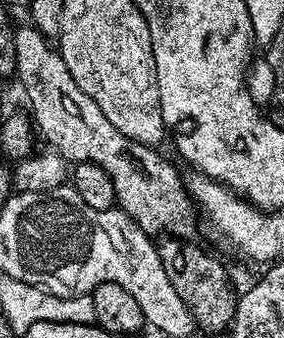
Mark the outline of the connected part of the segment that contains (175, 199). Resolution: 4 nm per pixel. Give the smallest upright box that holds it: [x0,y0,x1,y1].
[16,25,198,239]

